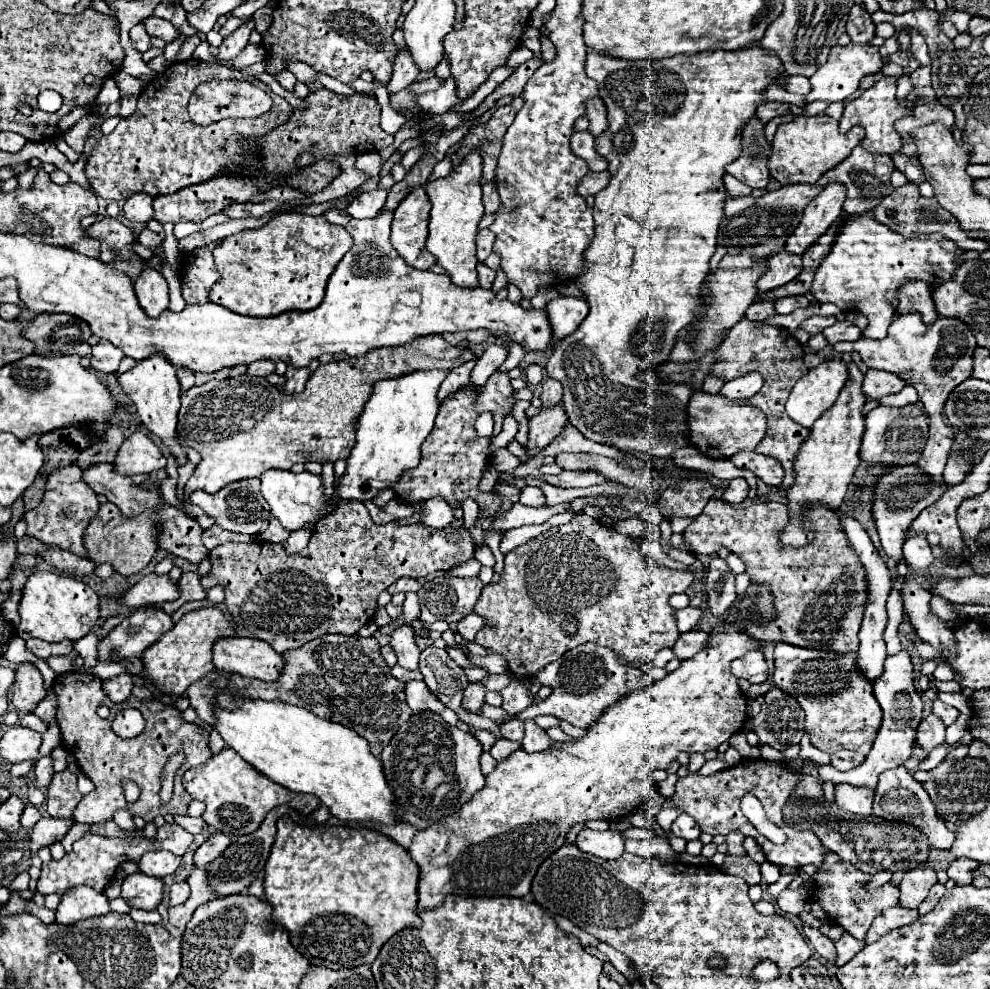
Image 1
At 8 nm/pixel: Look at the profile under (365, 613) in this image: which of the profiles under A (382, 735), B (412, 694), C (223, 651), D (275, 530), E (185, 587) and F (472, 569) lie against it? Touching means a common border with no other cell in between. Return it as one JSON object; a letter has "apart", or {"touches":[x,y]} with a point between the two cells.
{"A":{"touches":[320,637]},"B":"apart","C":{"touches":[261,640]},"D":{"touches":[270,542]},"E":{"touches":[202,584]},"F":{"touches":[459,565]}}

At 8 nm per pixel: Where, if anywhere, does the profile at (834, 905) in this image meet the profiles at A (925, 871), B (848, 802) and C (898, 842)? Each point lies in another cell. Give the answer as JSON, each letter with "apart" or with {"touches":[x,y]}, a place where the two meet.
{"A":{"touches":[898,894]},"B":"apart","C":{"touches":[849,862]}}

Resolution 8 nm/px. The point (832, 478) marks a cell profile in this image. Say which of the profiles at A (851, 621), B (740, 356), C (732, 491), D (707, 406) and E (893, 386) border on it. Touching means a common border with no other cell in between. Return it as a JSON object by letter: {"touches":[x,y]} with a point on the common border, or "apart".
{"A":{"touches":[785,525]},"B":{"touches":[795,459]},"C":"apart","D":"apart","E":{"touches":[861,388]}}

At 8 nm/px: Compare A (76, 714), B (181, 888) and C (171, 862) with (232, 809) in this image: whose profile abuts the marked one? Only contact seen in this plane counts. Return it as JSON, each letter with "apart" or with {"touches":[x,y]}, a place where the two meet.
{"A":{"touches":[186,770]},"B":"apart","C":"apart"}

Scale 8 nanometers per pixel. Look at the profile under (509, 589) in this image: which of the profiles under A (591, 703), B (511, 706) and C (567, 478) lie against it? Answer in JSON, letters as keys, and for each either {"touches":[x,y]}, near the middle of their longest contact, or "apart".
{"A":{"touches":[582,644]},"B":{"touches":[521,678]},"C":"apart"}

